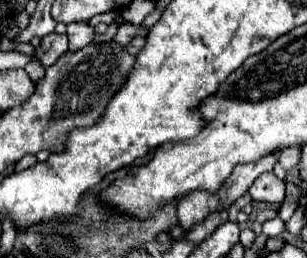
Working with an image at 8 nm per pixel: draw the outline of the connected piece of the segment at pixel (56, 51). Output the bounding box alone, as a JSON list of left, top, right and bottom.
[36,34,68,68]

